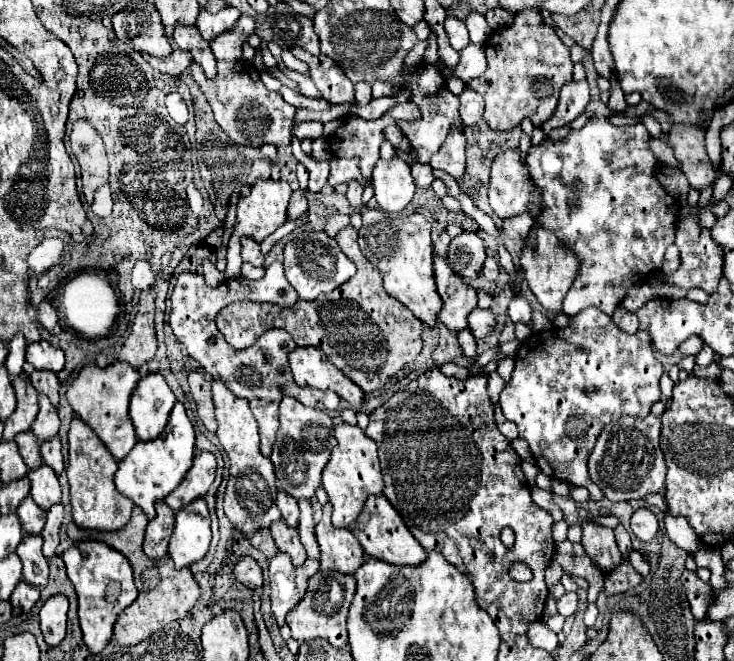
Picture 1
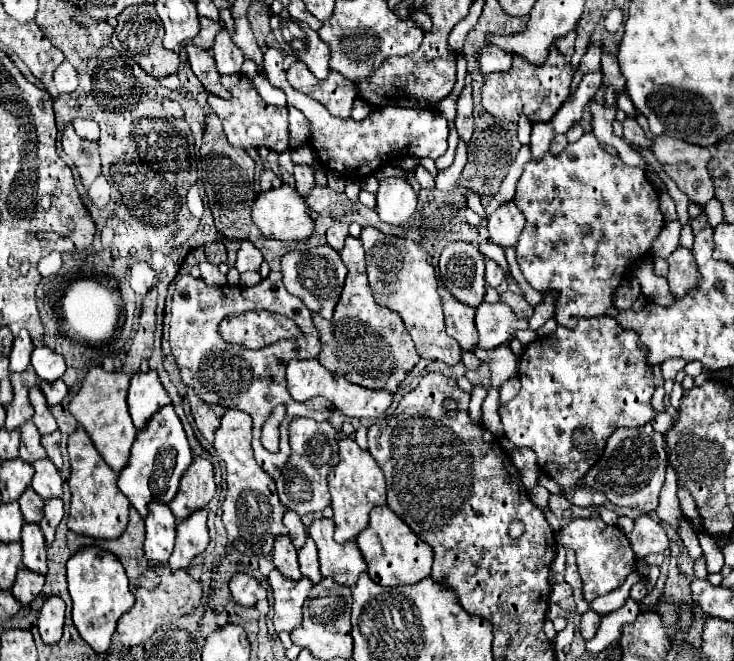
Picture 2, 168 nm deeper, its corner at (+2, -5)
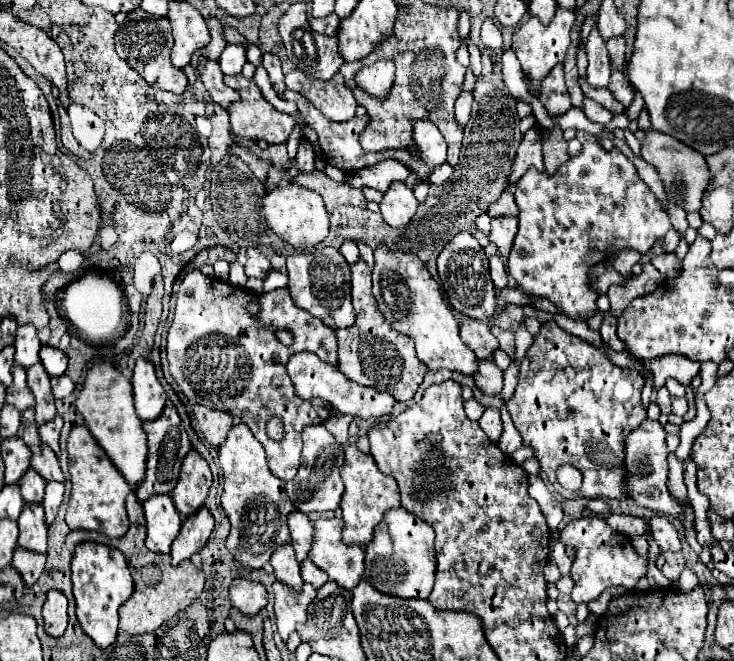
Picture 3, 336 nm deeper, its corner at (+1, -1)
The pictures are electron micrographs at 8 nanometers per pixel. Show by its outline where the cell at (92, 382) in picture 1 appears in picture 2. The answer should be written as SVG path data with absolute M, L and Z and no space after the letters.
M91 366L81 390L69 404L69 412L77 418L77 422L87 430L95 448L101 452L103 460L115 470L121 472L127 466L131 446L137 436L137 428L127 410L127 390L131 376L123 372L107 372L101 366Z

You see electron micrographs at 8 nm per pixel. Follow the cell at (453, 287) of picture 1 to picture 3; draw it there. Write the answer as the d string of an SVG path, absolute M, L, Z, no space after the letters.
M462 318L460 320L460 338L476 358L490 358L490 354L498 348L498 340L490 332L490 326L486 320L474 320L474 318Z

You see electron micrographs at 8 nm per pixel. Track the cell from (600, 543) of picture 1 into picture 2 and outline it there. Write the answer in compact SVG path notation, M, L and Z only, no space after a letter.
M601 518L569 520L563 528L555 532L555 538L563 548L571 548L577 556L585 602L591 602L593 598L619 588L625 582L625 578L637 570L637 560L627 536L615 526L607 526Z

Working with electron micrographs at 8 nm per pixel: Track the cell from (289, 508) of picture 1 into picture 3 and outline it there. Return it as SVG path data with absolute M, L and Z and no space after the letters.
M294 510L290 516L288 516L288 526L290 526L290 534L292 534L292 546L294 546L294 552L296 552L296 558L298 562L302 562L308 552L310 552L310 546L312 546L312 522L308 520L308 516L300 510Z

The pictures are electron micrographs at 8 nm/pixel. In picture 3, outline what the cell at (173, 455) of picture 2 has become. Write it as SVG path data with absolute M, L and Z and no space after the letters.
M170 400L166 402L166 408L162 410L162 414L156 420L146 420L142 424L142 428L148 436L148 460L146 460L146 476L136 486L136 496L140 502L148 500L154 494L170 494L174 490L174 486L178 482L182 460L188 454L188 450L192 448L192 444L186 436L186 430L180 422L180 416Z

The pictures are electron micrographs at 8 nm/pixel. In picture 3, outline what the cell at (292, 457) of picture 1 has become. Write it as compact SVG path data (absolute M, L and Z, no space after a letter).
M324 424L306 426L302 430L302 464L296 474L296 478L286 482L286 494L292 500L294 508L308 514L308 512L324 512L324 510L336 510L344 492L344 482L340 476L342 468L342 446L334 440L334 436L326 430Z

